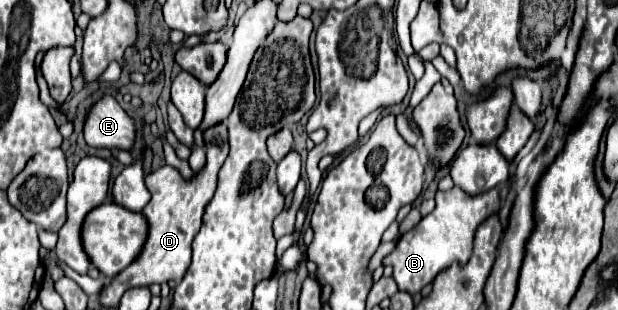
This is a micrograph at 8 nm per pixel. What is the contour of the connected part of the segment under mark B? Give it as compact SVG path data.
M454 187L448 193L438 191L436 193L436 209L426 215L412 231L404 233L400 237L400 245L396 243L396 249L382 259L382 265L390 265L394 269L392 277L398 283L400 291L418 293L422 287L434 281L434 275L438 275L444 267L452 265L454 261L468 261L468 255L472 251L472 239L474 231L492 213L500 209L498 189L486 191L484 195L476 195L476 199L470 199L470 195L464 195L458 187Z

